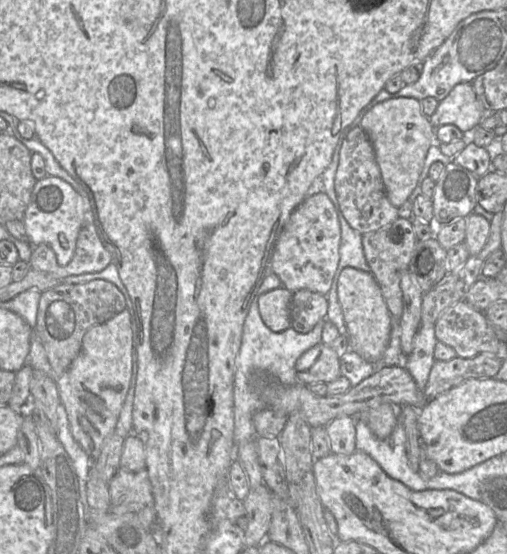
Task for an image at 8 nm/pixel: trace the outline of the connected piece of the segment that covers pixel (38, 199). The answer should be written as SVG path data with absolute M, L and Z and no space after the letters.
M47 175L37 180L22 219L29 243L32 246L49 246L54 251L58 264L67 265L74 255L78 234L84 220L85 201L89 202L87 195L80 196L59 177Z

